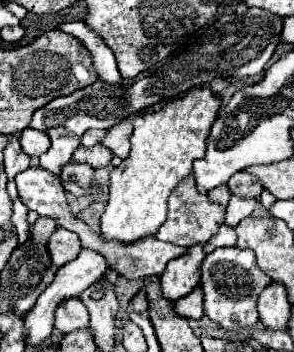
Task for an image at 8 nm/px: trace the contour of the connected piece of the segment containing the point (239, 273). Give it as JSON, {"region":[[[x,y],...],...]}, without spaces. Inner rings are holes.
{"region":[[[238,247],[216,249],[202,261],[202,291],[204,291],[204,313],[224,329],[230,331],[252,331],[258,323],[256,299],[262,289],[270,283],[270,277],[262,273],[252,251]]]}

